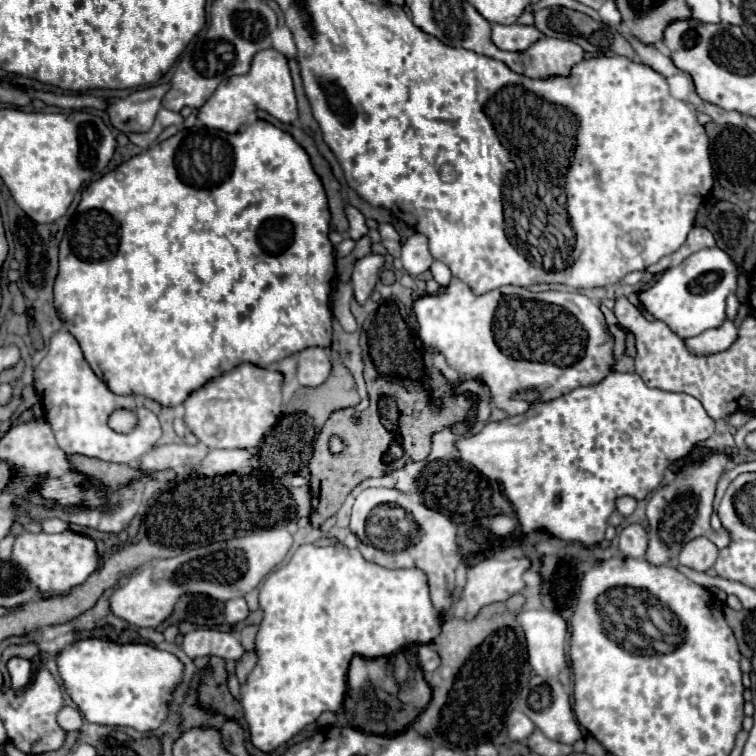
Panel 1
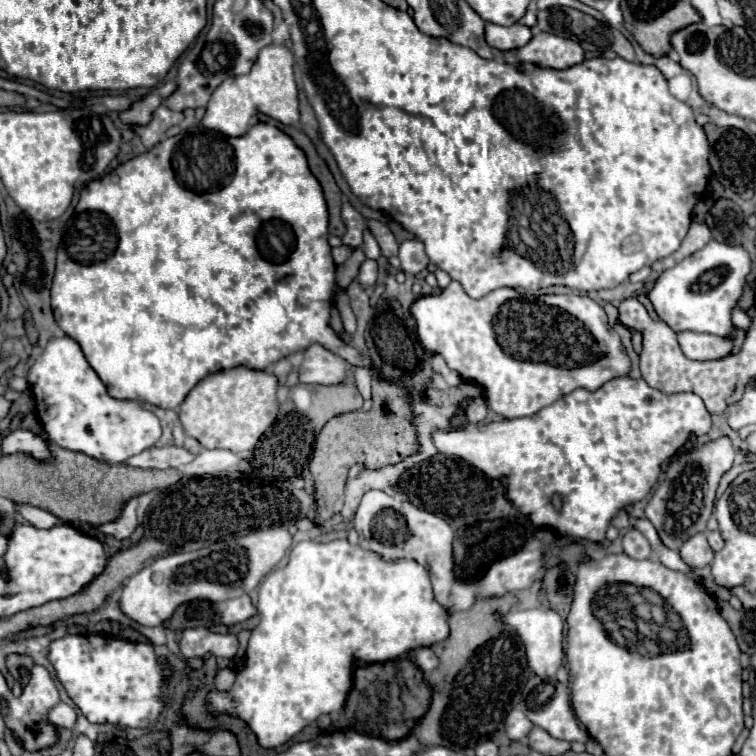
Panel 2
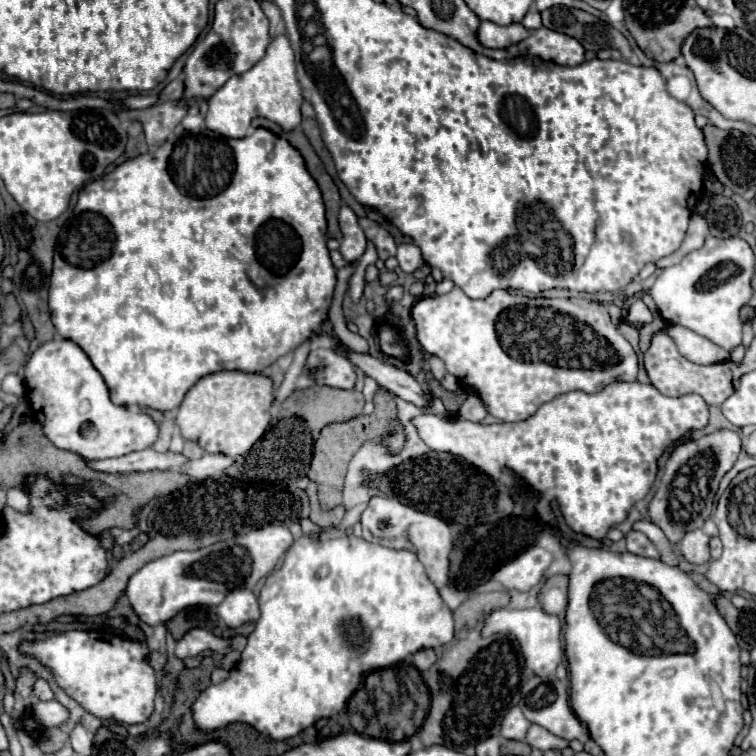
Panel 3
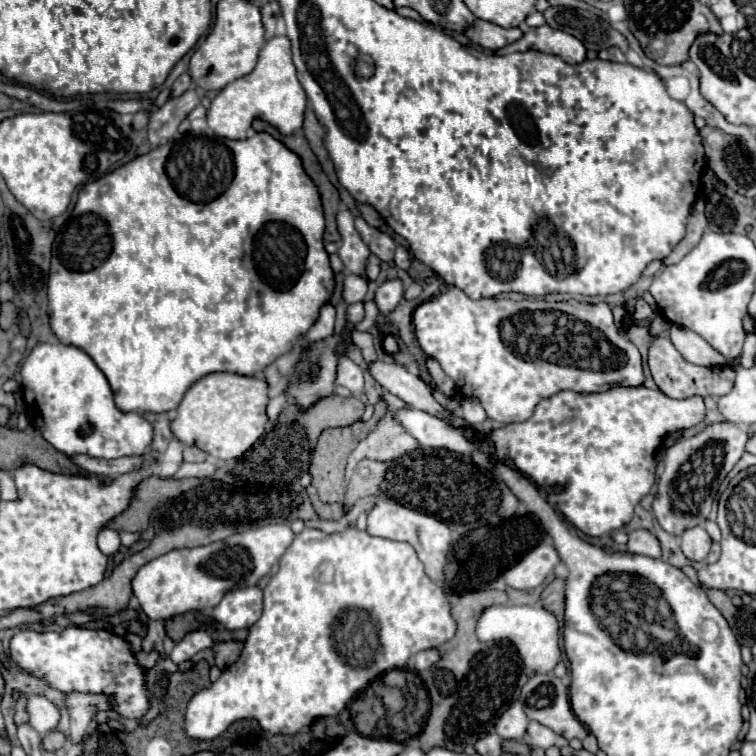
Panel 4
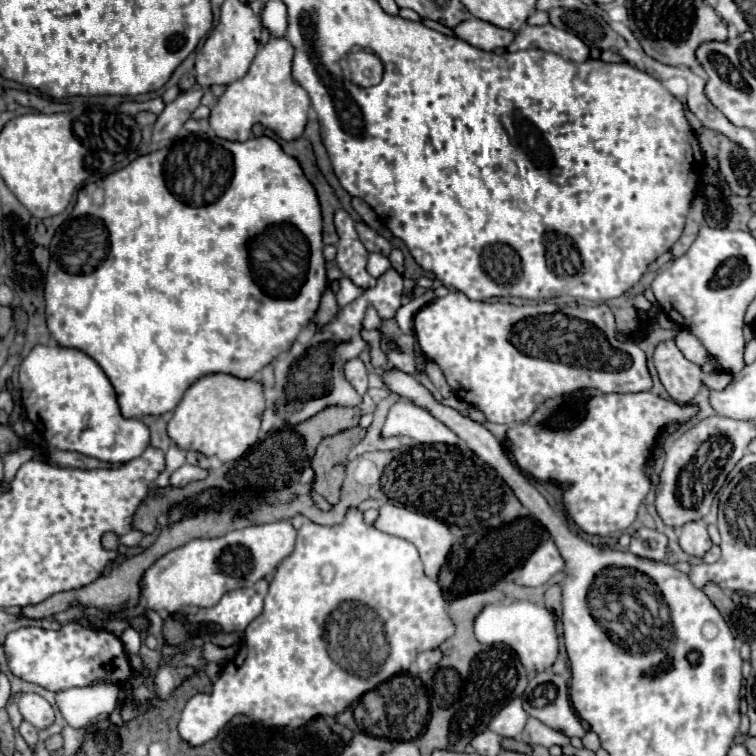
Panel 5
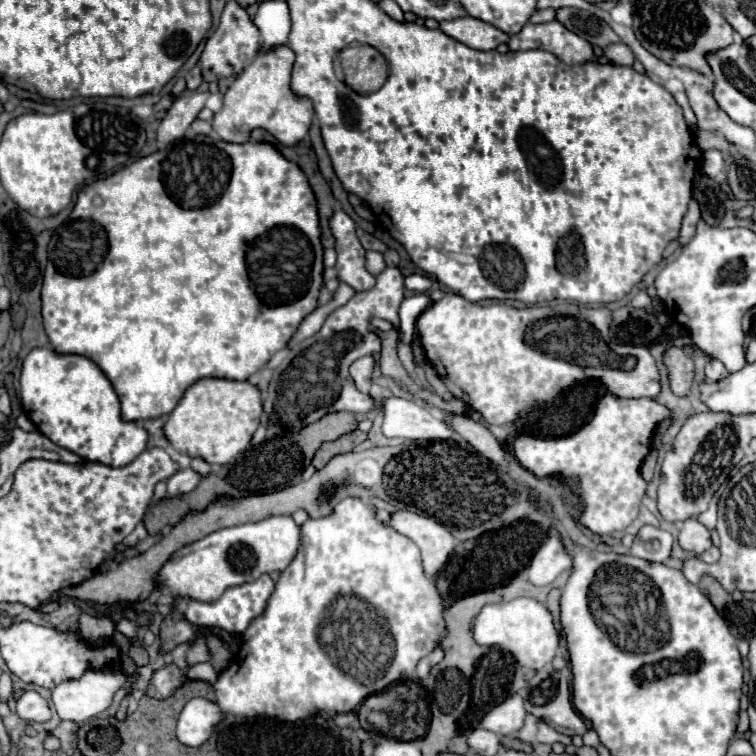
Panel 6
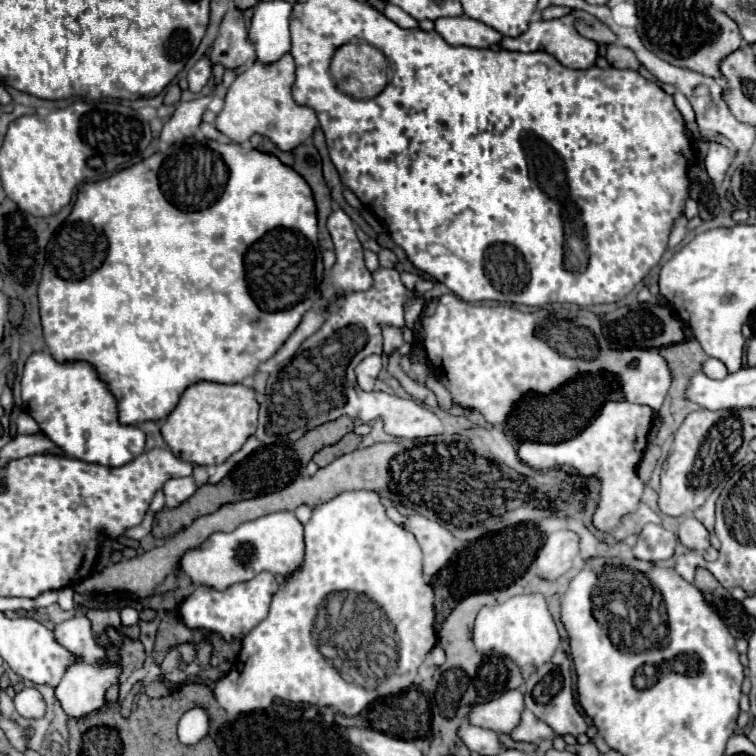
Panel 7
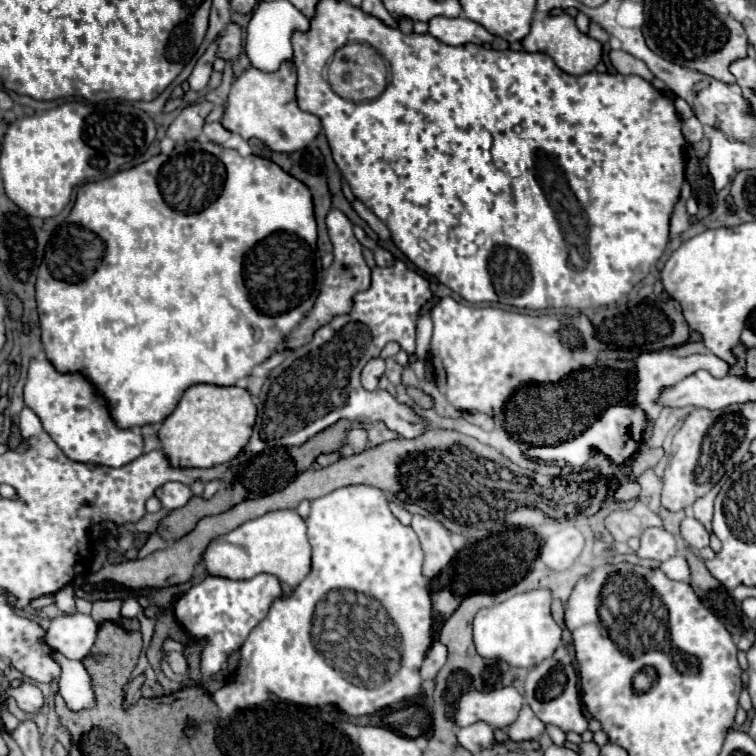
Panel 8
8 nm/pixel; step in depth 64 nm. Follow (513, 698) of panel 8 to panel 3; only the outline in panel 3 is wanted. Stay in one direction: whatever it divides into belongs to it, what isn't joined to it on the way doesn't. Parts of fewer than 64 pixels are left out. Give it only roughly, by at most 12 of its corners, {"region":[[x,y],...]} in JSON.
{"region":[[520,708],[502,720],[502,736],[524,740],[530,722]]}

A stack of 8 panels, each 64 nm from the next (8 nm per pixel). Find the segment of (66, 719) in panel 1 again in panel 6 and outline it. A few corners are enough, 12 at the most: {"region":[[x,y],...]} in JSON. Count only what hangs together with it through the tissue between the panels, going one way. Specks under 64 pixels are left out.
{"region":[[34,690],[16,700],[16,712],[28,722],[48,722],[48,702]]}

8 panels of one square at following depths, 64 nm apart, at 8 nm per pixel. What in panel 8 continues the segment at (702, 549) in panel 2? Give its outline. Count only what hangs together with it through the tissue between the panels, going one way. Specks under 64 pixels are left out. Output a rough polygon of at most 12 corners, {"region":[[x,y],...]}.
{"region":[[692,516],[680,524],[680,536],[692,550],[708,546],[706,528]]}

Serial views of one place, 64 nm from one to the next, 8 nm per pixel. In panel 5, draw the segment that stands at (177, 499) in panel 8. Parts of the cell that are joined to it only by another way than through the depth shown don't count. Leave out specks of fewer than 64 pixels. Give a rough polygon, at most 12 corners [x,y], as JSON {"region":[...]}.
{"region":[[184,464],[170,476],[172,486],[204,480],[210,470]]}

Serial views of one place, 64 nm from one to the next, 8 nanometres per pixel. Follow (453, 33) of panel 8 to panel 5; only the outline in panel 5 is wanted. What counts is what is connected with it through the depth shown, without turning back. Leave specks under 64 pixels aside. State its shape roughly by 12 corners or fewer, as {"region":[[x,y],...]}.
{"region":[[470,18],[456,36],[480,50],[506,48],[516,32]]}

